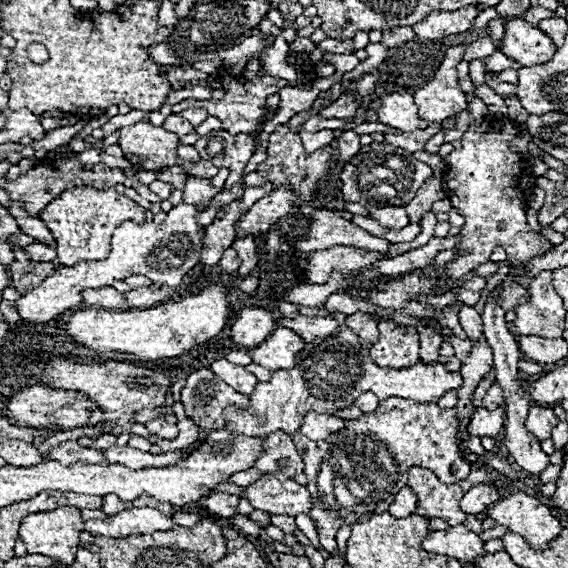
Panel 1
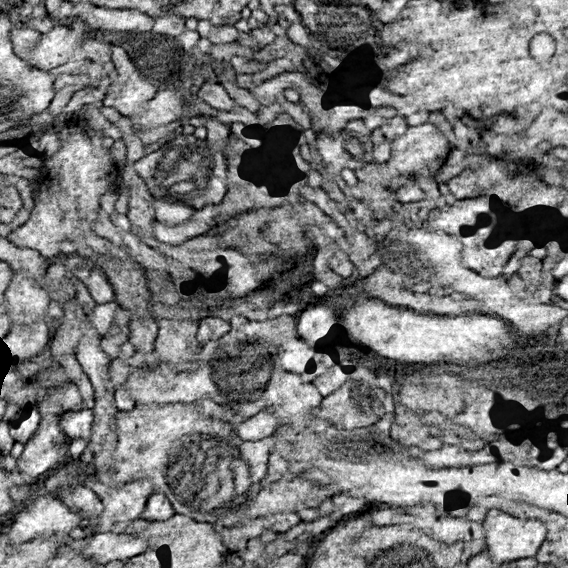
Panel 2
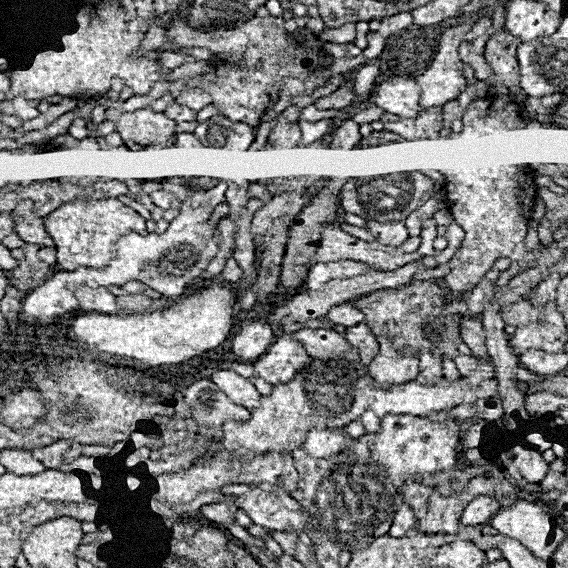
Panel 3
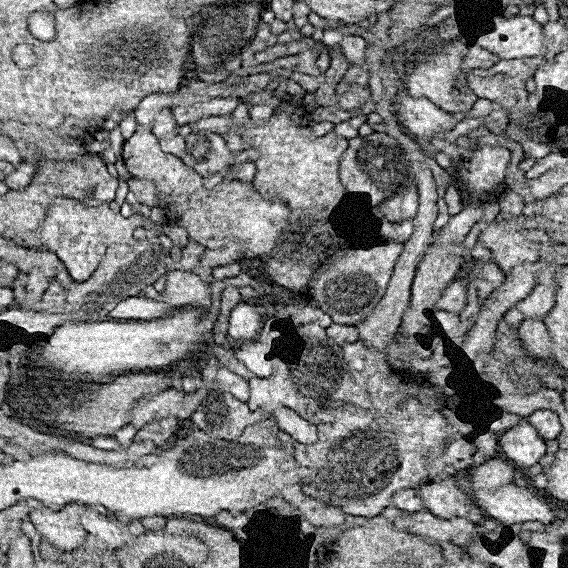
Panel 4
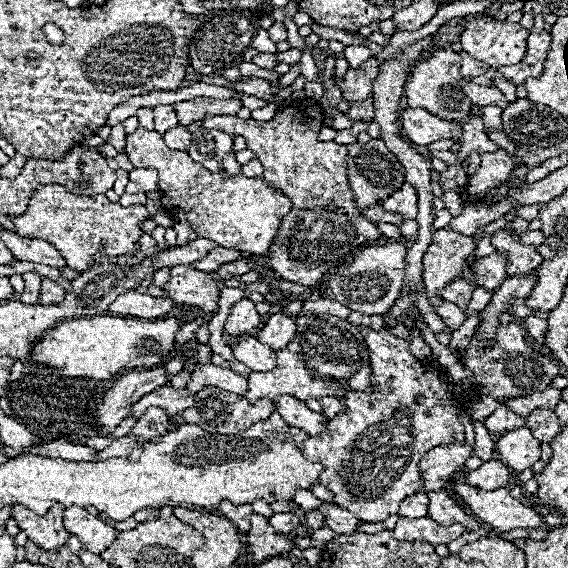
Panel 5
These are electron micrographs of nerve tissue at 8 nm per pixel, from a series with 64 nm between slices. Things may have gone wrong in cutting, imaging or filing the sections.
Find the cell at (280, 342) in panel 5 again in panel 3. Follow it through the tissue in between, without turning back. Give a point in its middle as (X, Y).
(324, 345)

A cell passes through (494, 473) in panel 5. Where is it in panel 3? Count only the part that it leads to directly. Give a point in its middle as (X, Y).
(480, 511)

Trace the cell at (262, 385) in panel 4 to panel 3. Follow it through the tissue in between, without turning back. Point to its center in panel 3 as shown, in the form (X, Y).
(326, 394)

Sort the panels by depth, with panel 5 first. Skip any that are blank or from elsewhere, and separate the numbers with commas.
5, 4, 2, 1, 3

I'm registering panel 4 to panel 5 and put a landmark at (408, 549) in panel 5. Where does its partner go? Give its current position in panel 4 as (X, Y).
(408, 542)

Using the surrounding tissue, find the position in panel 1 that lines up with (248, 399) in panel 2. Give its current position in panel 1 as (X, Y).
(324, 396)

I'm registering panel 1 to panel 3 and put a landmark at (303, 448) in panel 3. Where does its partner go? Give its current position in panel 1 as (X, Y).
(303, 430)

